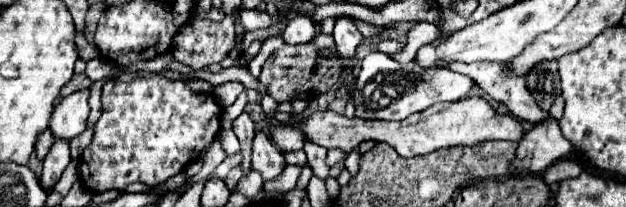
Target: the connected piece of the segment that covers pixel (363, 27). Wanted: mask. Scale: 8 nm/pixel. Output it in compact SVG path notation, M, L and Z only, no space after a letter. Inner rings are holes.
M351 17L353 21L355 21L355 25L357 25L357 29L359 29L359 33L363 35L363 37L373 37L373 35L379 35L381 31L385 31L385 29L389 29L391 25L373 25L373 23L367 23L367 21L361 21L361 19L357 19L357 17Z

